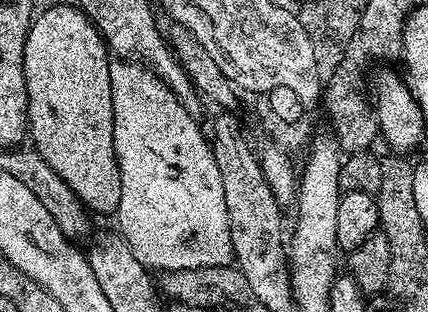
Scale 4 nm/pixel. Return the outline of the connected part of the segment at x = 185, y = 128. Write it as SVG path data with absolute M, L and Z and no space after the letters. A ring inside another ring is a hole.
M124 60L113 61L110 65L110 96L114 104L114 152L122 176L122 200L118 204L114 218L115 221L120 221L118 230L124 241L127 242L130 252L134 252L137 260L152 272L194 270L229 265L233 261L234 255L230 240L230 220L226 212L226 196L222 192L222 172L218 172L218 164L214 164L209 139L206 137L205 131L203 134L199 130L200 126L196 120L193 121L194 115L186 112L186 108L178 100L175 92L153 70L143 64L129 64Z

